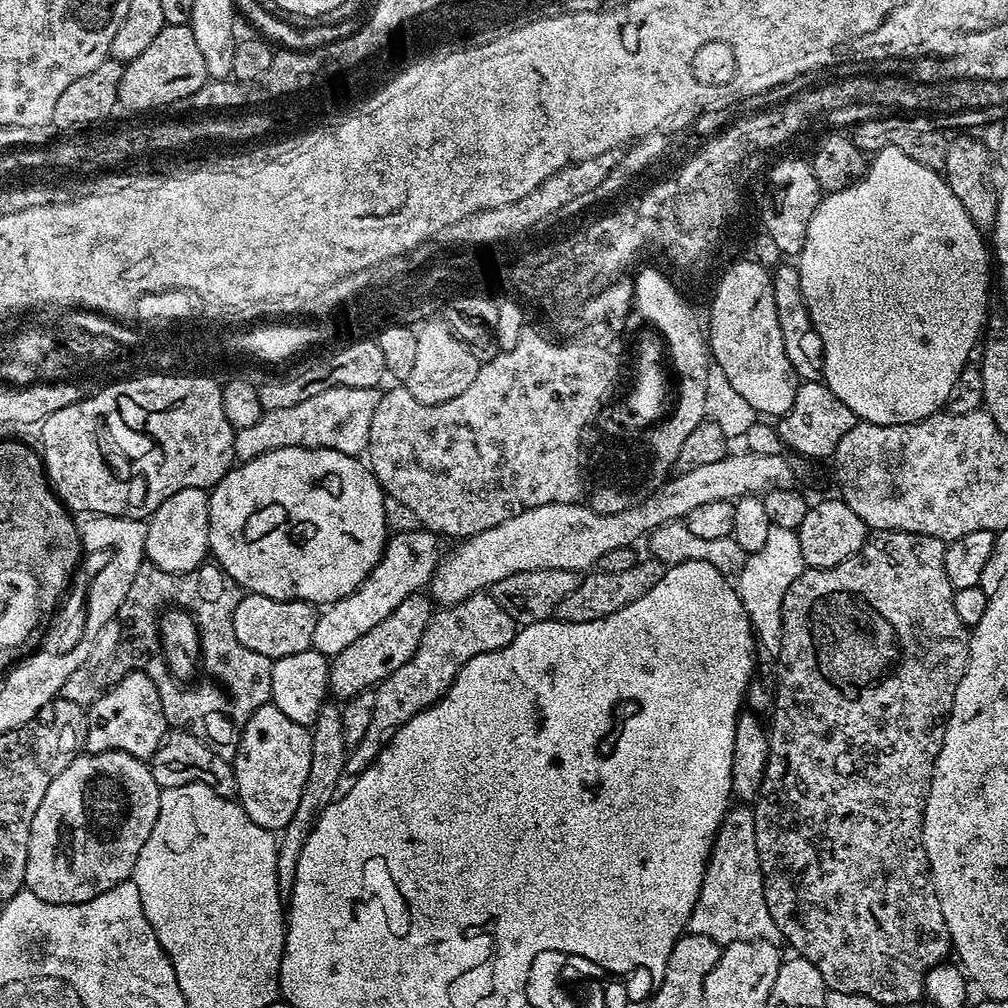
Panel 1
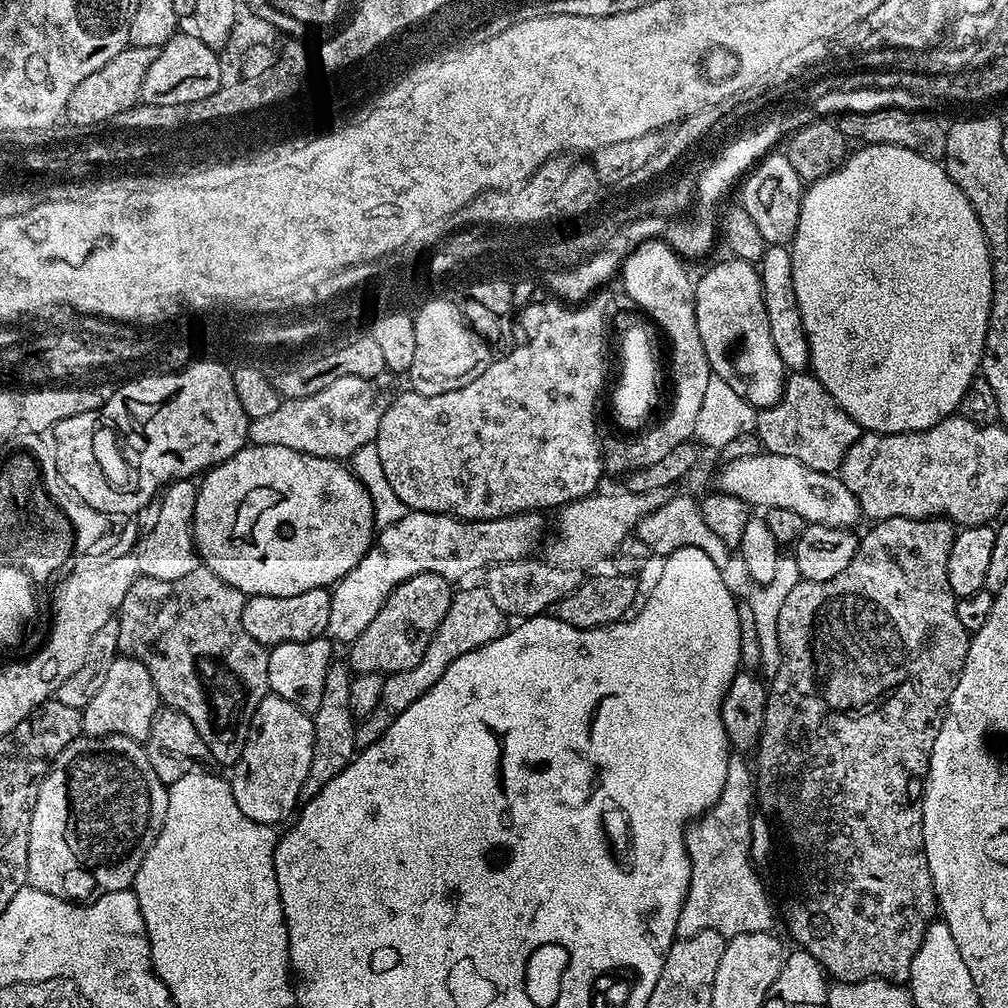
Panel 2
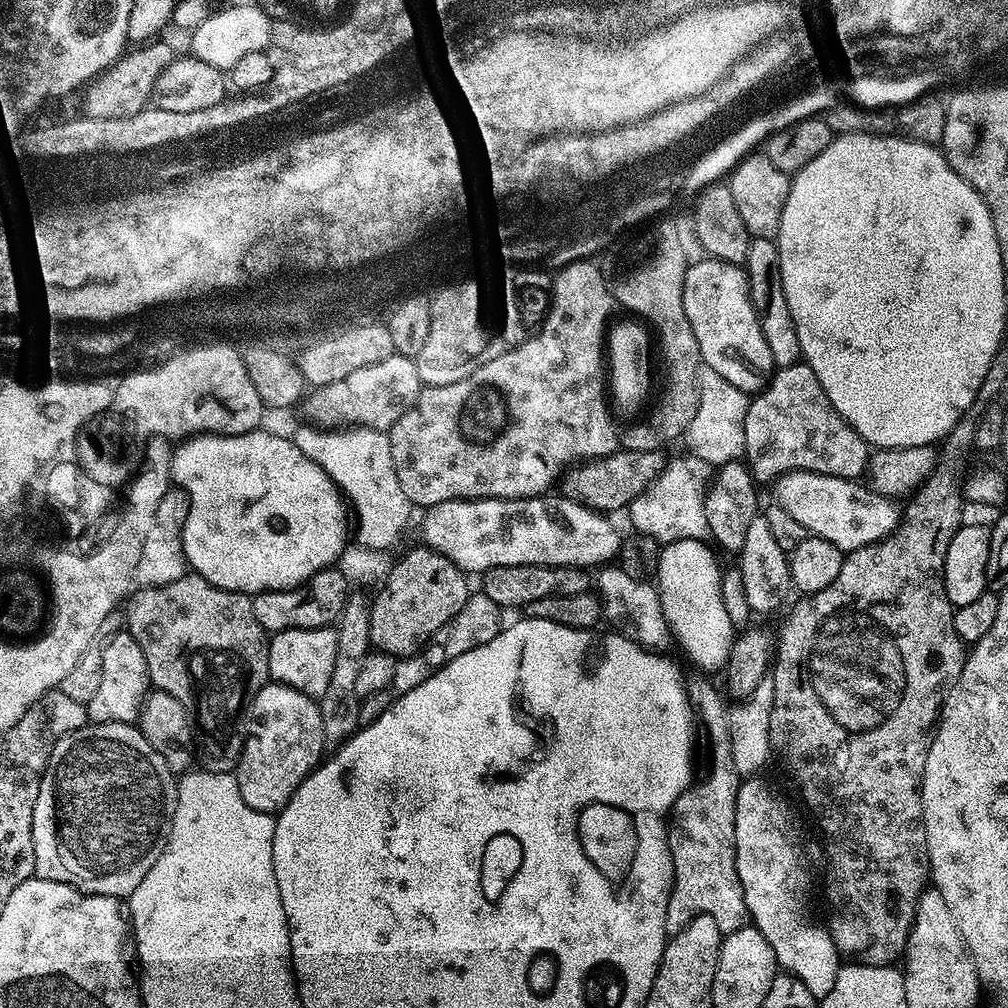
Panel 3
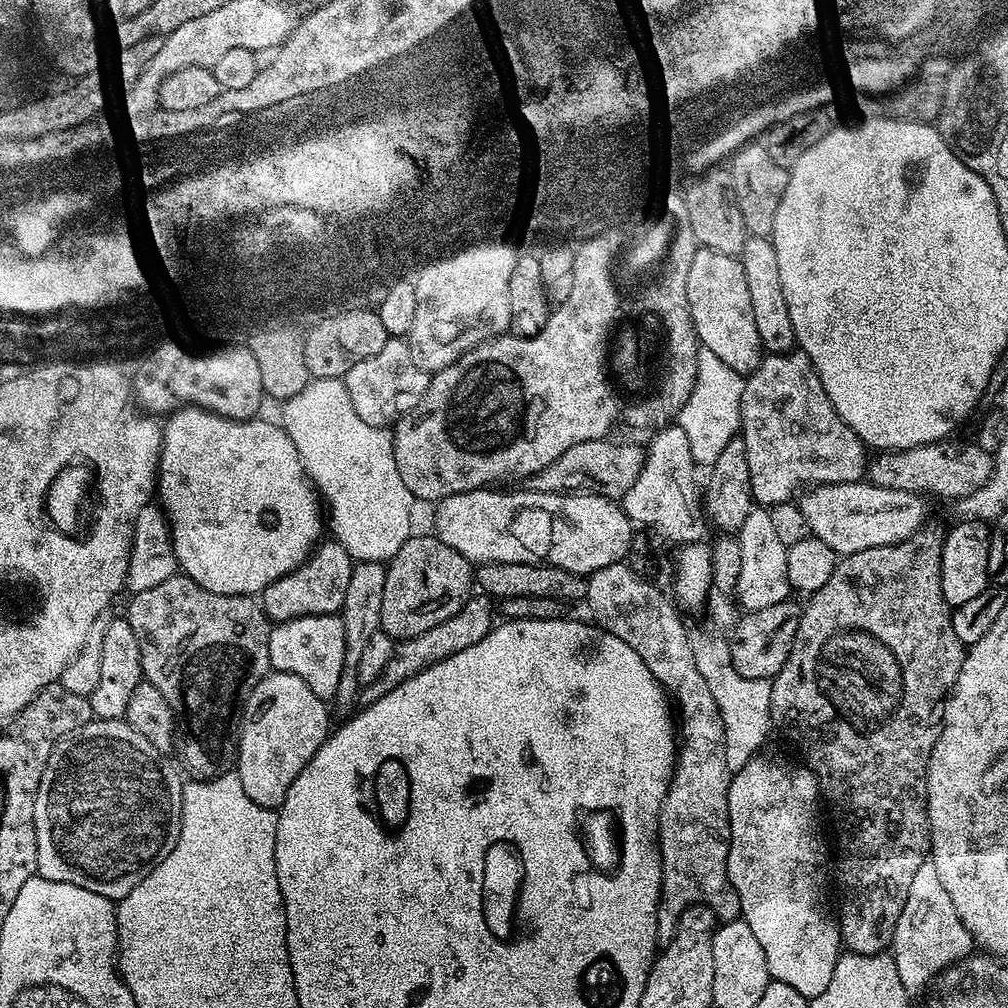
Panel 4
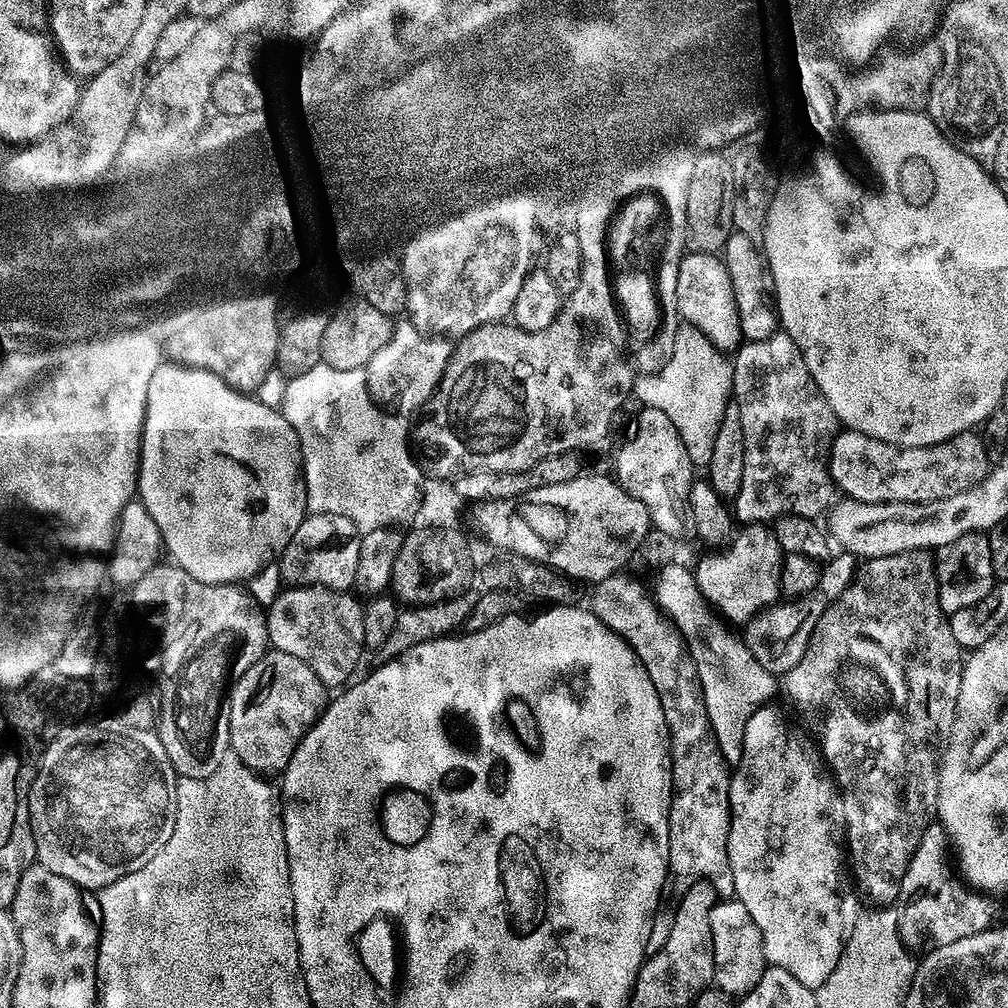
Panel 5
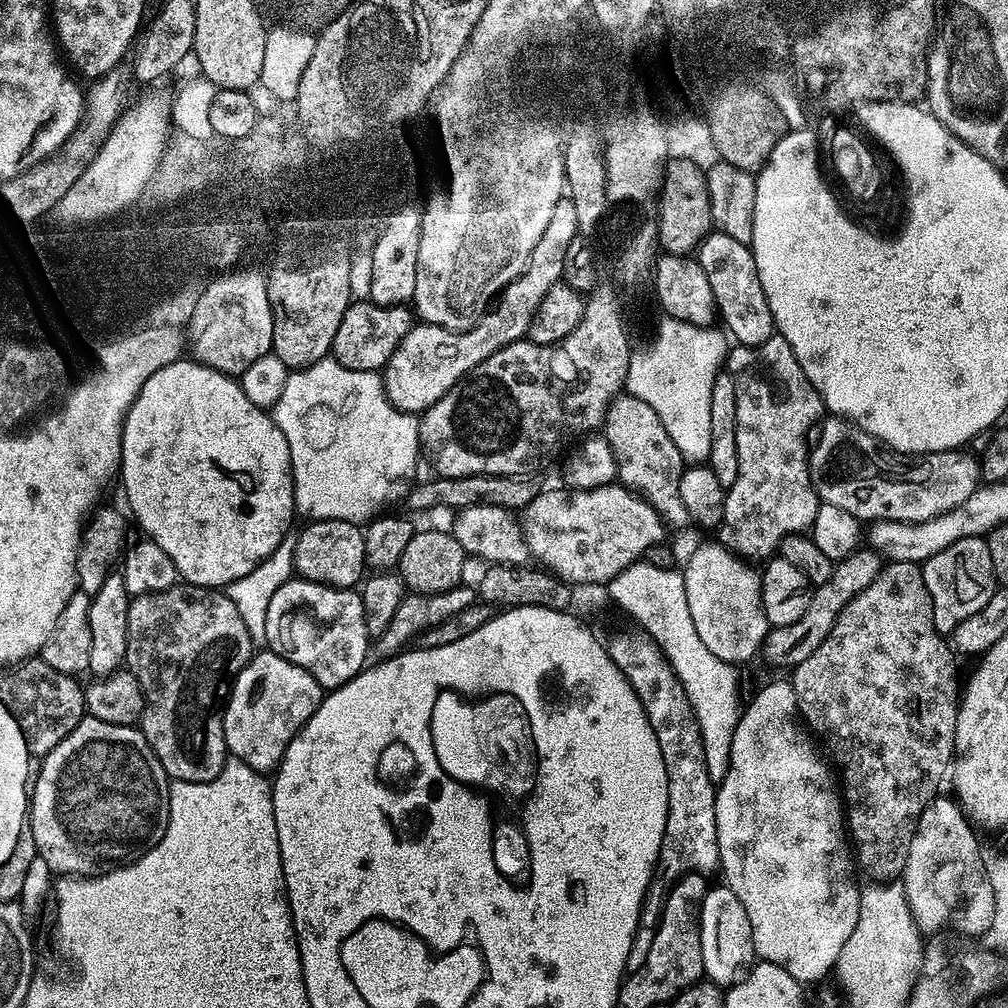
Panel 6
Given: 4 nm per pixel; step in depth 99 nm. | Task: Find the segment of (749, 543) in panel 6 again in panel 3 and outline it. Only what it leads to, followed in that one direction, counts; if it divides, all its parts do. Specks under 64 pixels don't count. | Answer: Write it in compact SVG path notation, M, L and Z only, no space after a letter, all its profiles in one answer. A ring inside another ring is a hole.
M806 363L776 368L768 385L749 399L743 459L753 480L775 481L785 472L817 472L859 481L868 467L870 446L834 410L818 374Z

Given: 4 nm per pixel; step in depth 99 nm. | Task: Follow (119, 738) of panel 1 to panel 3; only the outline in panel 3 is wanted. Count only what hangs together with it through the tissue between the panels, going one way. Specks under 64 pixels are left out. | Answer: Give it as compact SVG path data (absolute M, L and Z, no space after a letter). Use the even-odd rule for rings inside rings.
M121 630L107 640L102 650L102 683L87 704L87 719L94 724L136 724L149 691L146 654L127 630Z

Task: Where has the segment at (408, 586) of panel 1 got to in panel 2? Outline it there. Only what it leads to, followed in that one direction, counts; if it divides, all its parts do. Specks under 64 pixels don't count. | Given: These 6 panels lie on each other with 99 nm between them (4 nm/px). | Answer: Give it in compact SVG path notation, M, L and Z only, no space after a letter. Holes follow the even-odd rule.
M410 510L400 521L394 522L394 526L379 529L368 553L358 562L354 574L347 576L337 588L327 593L327 616L322 622L320 640L333 650L343 650L358 642L358 634L362 634L362 630L366 630L366 626L374 622L378 610L382 610L382 602L386 602L386 598L390 598L392 591L402 582L406 582L406 578L414 578L423 572L433 572L449 582L457 582L463 576L472 576L480 571L483 573L491 565L531 557L532 550L539 546L544 534L544 516L543 511L537 510L493 520L459 520L457 516Z

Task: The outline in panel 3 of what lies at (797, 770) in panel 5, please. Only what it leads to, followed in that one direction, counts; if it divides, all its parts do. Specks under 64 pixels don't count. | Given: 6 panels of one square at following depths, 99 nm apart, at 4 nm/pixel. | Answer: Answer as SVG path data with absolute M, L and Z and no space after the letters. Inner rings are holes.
M748 778L738 790L738 802L734 806L734 838L736 839L736 869L740 885L744 891L748 915L751 923L760 931L762 938L770 942L776 955L776 963L785 973L799 978L817 998L822 998L834 990L834 982L842 967L840 951L834 946L832 936L823 923L815 924L808 917L808 887L812 880L808 877L808 864L804 852L796 845L794 837L788 833L788 816L776 796L763 784L763 779Z

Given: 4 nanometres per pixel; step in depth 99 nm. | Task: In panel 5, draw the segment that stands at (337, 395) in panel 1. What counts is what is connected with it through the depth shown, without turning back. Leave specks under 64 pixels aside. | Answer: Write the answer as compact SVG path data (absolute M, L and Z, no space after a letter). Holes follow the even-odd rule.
M410 322L397 323L390 342L386 342L362 369L373 404L392 414L419 413L436 393L453 351L453 345L447 339L423 336Z

